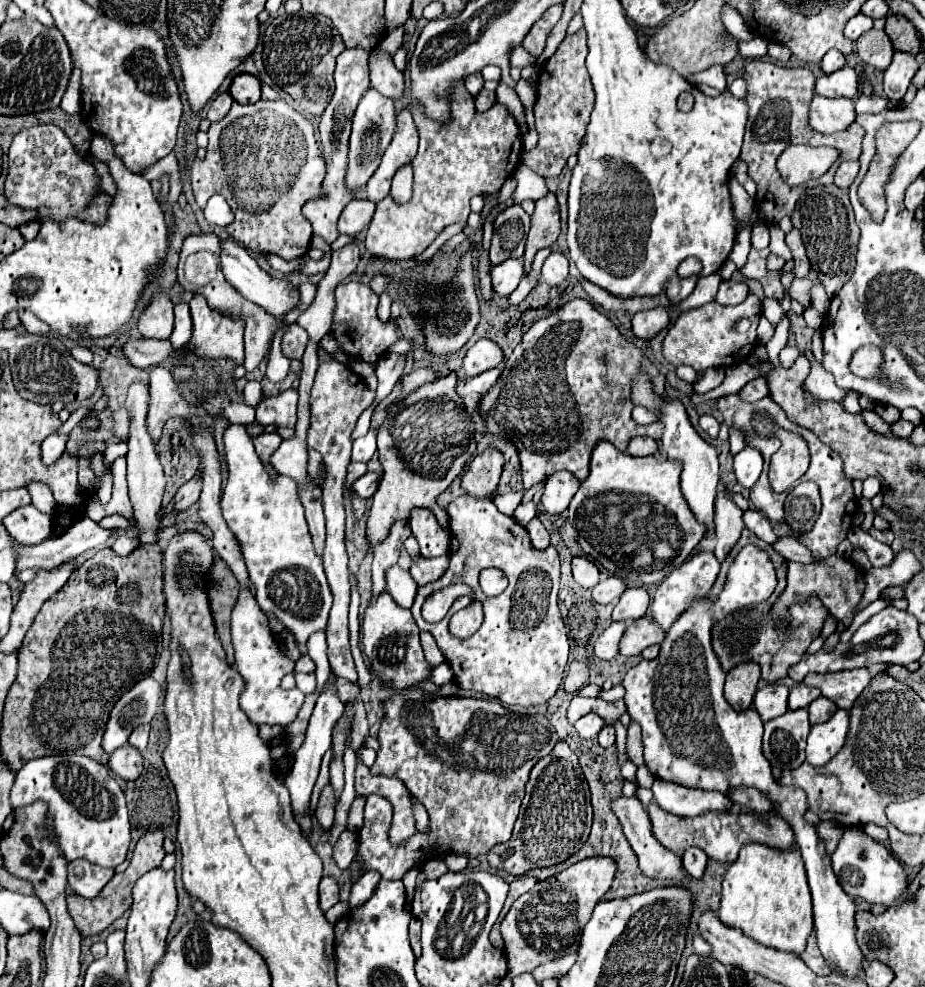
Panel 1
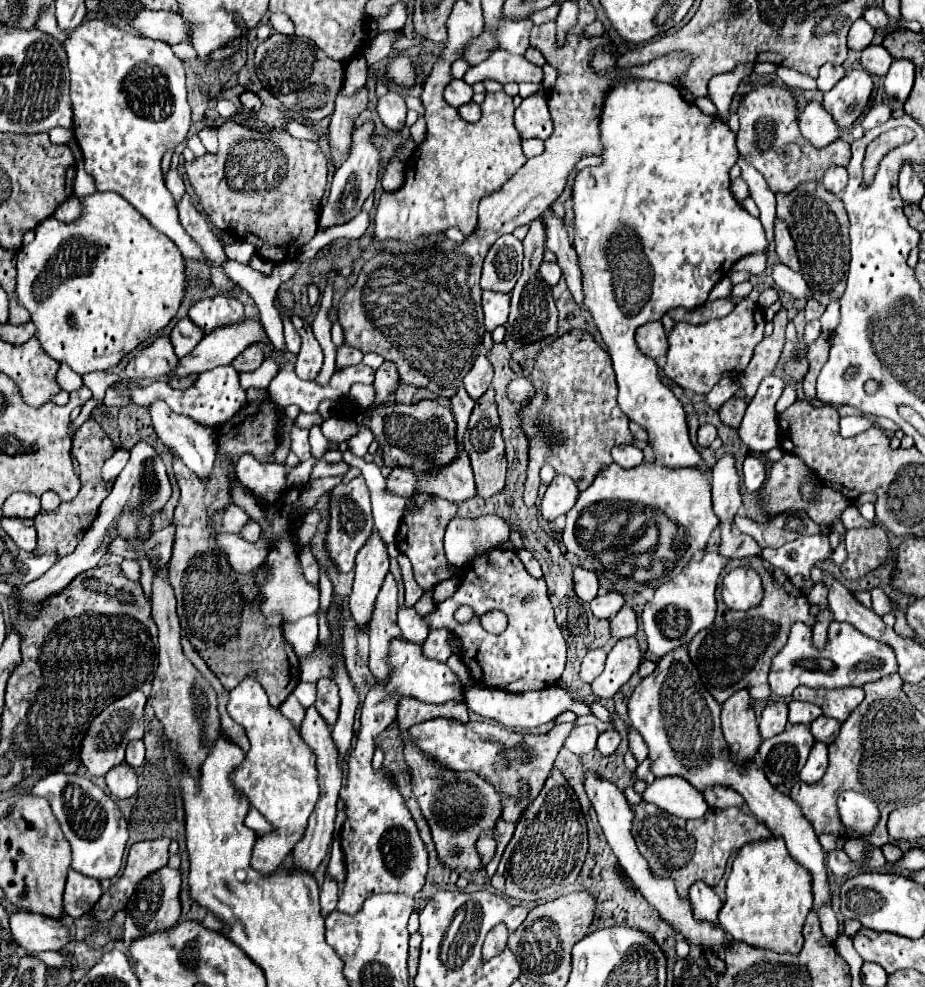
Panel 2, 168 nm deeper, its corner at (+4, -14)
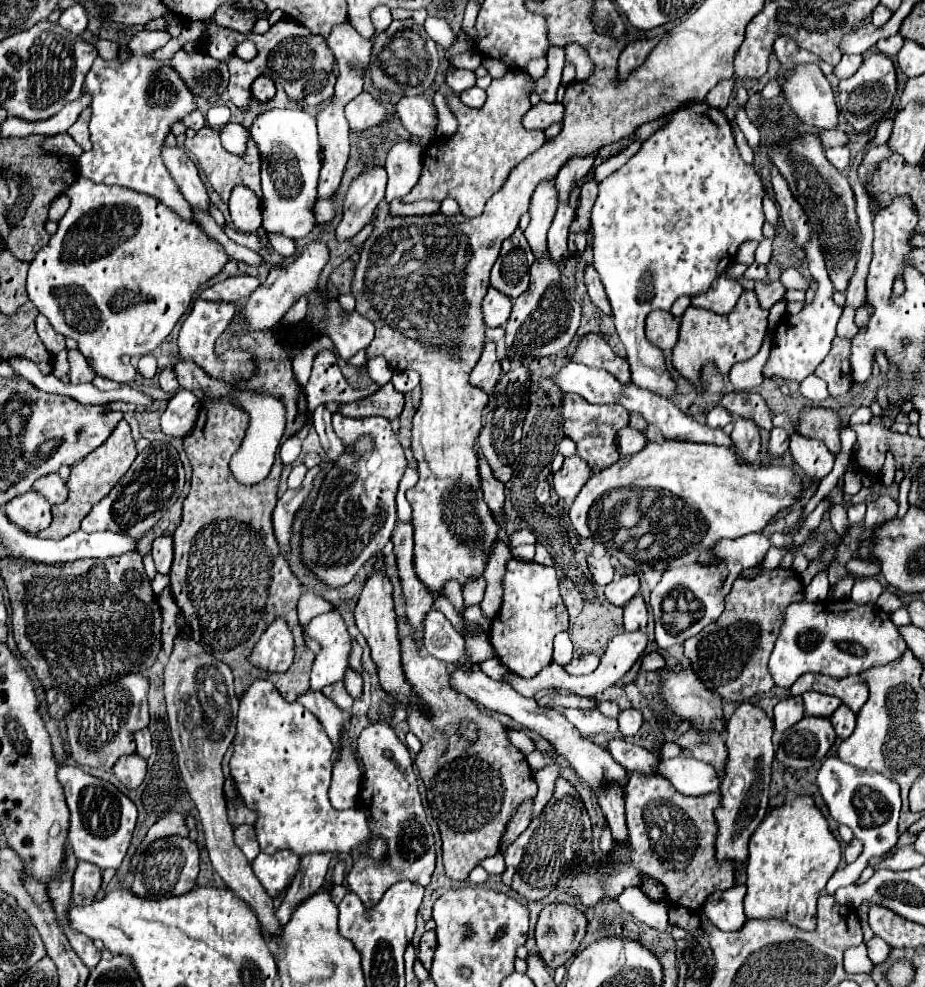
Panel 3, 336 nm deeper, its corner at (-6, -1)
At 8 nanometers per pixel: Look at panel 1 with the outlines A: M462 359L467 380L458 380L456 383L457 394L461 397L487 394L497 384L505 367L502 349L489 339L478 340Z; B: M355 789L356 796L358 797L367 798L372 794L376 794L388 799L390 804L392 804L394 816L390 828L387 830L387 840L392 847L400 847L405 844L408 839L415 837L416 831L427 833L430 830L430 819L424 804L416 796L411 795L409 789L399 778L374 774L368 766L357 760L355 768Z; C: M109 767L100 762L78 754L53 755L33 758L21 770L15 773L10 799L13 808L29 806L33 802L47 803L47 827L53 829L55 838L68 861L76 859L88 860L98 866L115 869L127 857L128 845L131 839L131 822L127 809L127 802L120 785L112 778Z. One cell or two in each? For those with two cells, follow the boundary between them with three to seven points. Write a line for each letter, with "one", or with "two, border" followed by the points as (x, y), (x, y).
A: two, border (503, 363), (500, 362), (495, 367), (482, 371), (478, 375), (467, 377)
B: two, border (411, 795), (410, 799), (416, 830)
C: one

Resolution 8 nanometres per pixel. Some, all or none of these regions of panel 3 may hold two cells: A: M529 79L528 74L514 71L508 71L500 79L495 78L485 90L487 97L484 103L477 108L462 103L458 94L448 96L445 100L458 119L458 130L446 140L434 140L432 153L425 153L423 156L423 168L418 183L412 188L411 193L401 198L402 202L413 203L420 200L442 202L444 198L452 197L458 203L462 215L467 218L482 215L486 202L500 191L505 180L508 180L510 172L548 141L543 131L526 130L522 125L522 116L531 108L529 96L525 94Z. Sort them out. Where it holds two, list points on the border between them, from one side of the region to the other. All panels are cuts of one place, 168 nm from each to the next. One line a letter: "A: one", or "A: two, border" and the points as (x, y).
A: one

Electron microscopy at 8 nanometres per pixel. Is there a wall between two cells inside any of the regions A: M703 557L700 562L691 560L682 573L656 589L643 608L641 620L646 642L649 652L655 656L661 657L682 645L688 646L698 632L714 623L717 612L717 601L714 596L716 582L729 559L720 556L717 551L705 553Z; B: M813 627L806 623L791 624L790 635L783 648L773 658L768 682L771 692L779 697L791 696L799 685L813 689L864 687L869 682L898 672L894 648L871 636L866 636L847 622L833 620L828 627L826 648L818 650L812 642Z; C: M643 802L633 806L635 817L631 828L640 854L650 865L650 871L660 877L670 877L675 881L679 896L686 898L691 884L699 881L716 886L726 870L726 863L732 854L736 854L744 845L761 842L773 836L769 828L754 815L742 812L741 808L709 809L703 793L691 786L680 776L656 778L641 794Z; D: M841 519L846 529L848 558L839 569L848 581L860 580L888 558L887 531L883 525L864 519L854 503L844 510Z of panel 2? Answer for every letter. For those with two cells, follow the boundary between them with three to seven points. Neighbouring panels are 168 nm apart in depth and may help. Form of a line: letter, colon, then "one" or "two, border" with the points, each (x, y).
A: one
B: one
C: two, border (643, 802), (654, 803), (664, 811), (684, 819), (698, 819), (709, 809)
D: two, border (875, 525), (850, 528), (846, 531)

